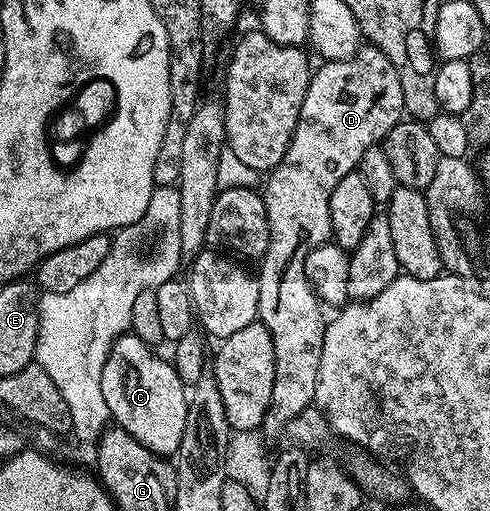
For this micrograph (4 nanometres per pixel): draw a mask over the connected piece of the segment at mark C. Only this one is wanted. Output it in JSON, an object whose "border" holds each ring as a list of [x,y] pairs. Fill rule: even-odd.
{"border":[[[125,333],[112,342],[106,365],[102,369],[102,397],[106,397],[108,414],[130,437],[156,455],[175,456],[186,429],[189,396],[186,385],[167,358],[152,355],[153,348],[137,335]]]}

